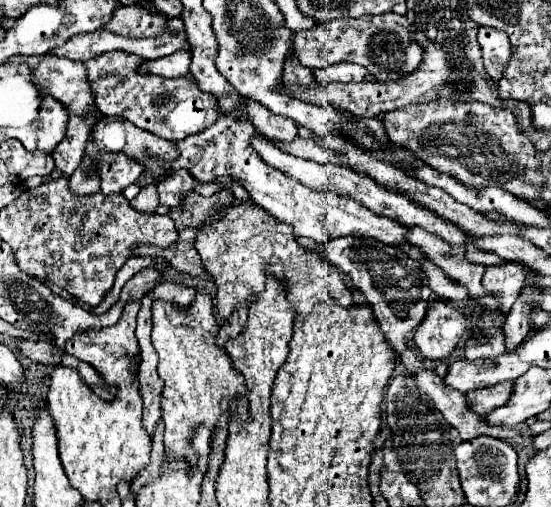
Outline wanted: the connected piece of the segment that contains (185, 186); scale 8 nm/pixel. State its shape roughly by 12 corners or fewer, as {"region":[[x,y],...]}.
{"region":[[172,171],[158,183],[160,205],[182,209],[200,183],[190,171]]}

